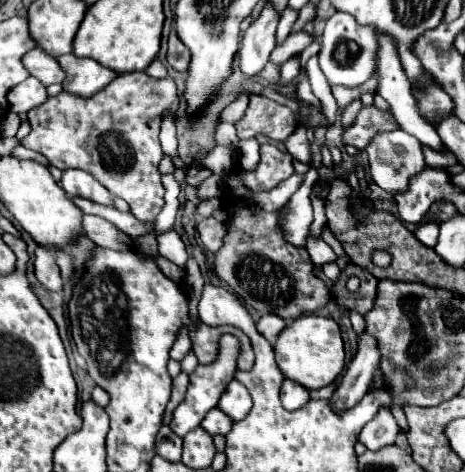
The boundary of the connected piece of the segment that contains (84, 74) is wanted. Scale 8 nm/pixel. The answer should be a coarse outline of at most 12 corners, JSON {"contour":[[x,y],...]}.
{"contour":[[60,56],[64,90],[84,98],[100,92],[118,72],[96,60]]}

